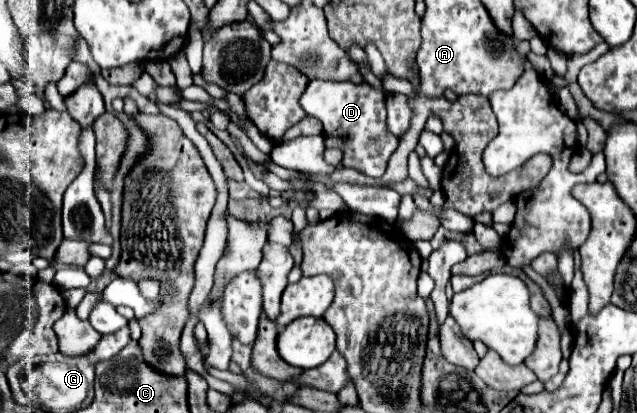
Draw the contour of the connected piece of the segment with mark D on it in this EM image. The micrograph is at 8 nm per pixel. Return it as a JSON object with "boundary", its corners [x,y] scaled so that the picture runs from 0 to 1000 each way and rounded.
{"boundary":[[[490,194],[471,237],[480,276],[496,281],[509,300],[512,358],[537,363],[537,402],[556,407],[575,426],[600,426],[606,416],[609,383],[625,354],[625,334],[606,310],[606,257],[603,223],[571,203]]]}

